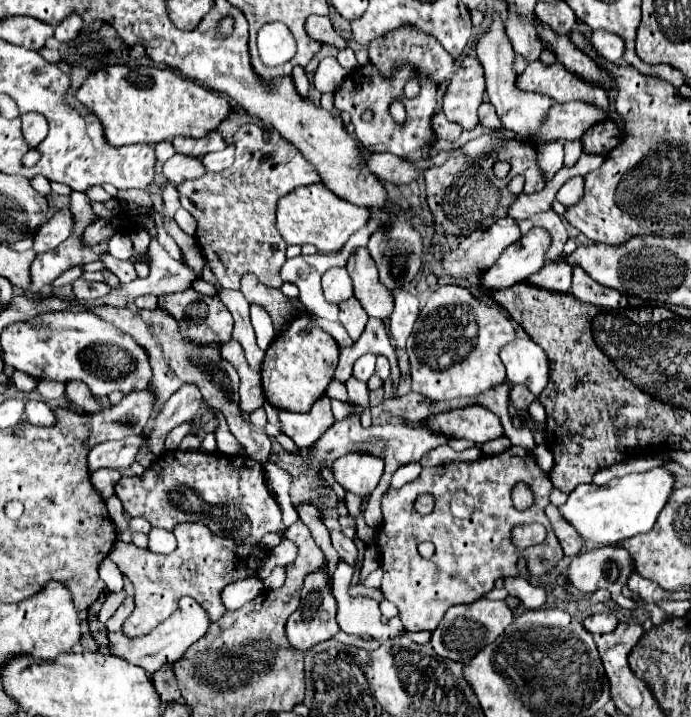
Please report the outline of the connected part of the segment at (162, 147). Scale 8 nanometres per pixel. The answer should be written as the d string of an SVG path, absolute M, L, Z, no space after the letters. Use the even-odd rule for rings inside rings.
M161 141L157 147L155 147L155 151L157 151L157 159L161 161L161 163L165 163L169 157L173 157L177 151L175 151L175 147L171 145L171 141Z

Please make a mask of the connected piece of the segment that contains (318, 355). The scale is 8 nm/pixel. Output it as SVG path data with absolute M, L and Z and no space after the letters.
M307 315L289 323L289 327L269 345L261 369L265 397L277 409L305 413L325 393L339 363L339 345L323 329L307 329Z

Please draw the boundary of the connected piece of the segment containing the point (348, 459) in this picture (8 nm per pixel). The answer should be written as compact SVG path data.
M347 453L331 465L333 479L359 497L367 497L383 475L383 459L367 453Z

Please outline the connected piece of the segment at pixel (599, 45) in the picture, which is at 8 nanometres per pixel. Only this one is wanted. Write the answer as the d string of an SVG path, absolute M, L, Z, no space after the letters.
M593 31L591 39L589 39L593 51L597 55L601 55L605 61L611 61L615 63L621 55L623 55L623 39L613 35L613 33L607 33L607 31Z

